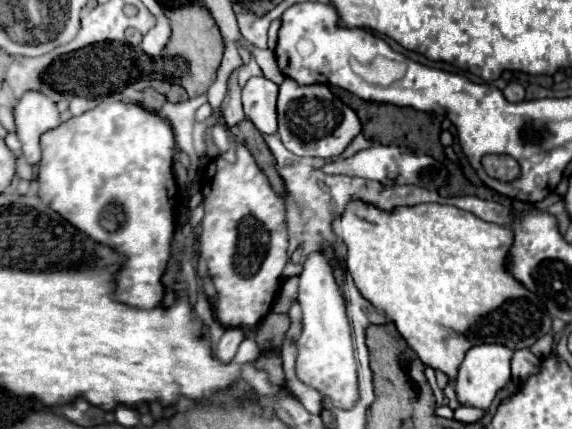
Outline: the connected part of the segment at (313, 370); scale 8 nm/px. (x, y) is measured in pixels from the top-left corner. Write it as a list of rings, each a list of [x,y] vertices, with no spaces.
[[[314,252],[304,262],[304,270],[298,276],[298,302],[302,306],[302,332],[298,338],[296,376],[306,386],[316,388],[334,408],[350,410],[358,402],[358,360],[354,360],[354,346],[350,336],[350,320],[346,316],[346,304],[332,276],[332,268],[324,254]]]

